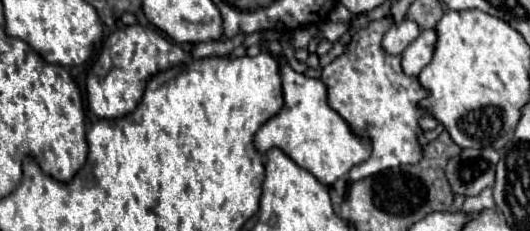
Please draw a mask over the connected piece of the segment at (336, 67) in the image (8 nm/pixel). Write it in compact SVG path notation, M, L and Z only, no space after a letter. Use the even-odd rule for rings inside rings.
M391 19L373 21L367 29L353 35L351 43L333 63L329 63L321 81L327 87L327 103L337 111L353 133L371 141L371 157L349 171L349 181L361 181L369 175L381 173L389 167L417 163L421 159L421 145L417 135L421 133L417 119L423 115L417 103L427 97L427 91L419 85L417 77L407 77L401 69L399 55L387 55L381 51L381 37L391 27Z

